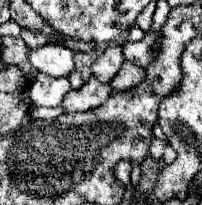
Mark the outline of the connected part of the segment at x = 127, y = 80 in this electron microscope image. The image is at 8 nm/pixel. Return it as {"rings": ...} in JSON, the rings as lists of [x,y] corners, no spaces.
{"rings":[[[125,62],[121,66],[121,70],[113,76],[111,86],[113,86],[113,90],[129,90],[129,88],[137,86],[143,78],[145,78],[145,70],[143,68],[133,66],[131,62]]]}

